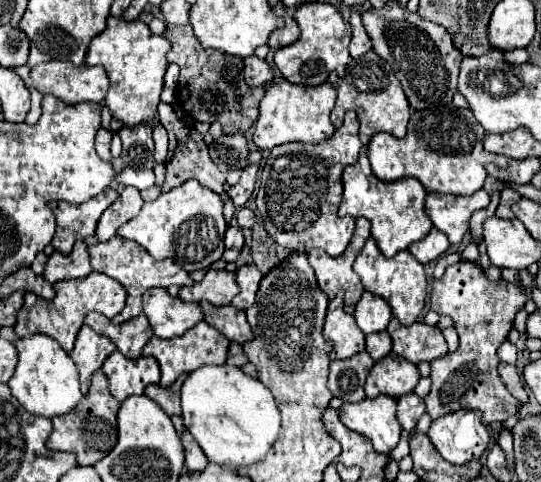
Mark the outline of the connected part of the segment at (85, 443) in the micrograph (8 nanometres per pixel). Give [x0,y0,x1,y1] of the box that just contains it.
[47,370,119,466]

